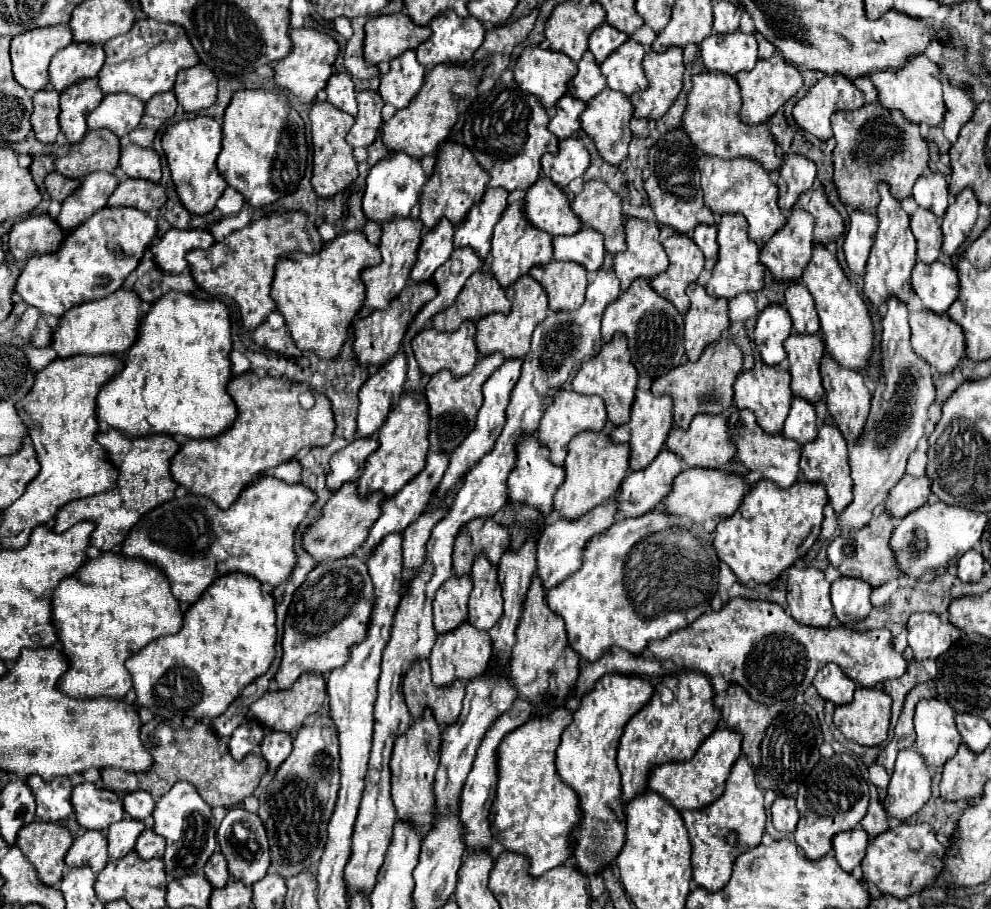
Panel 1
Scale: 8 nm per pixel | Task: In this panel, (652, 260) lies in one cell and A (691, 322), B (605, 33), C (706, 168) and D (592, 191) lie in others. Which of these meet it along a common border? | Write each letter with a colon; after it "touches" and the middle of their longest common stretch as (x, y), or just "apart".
A: apart
B: apart
C: apart
D: touches (624, 238)

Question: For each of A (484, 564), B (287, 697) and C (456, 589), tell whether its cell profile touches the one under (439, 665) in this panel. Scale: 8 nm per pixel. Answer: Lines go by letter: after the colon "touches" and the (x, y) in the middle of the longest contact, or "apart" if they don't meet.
A: touches (477, 627)
B: apart
C: touches (452, 629)

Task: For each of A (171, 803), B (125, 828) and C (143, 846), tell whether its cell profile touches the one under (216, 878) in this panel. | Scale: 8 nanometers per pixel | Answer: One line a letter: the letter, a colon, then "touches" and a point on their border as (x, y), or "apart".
A: touches (207, 861)
B: apart
C: apart

